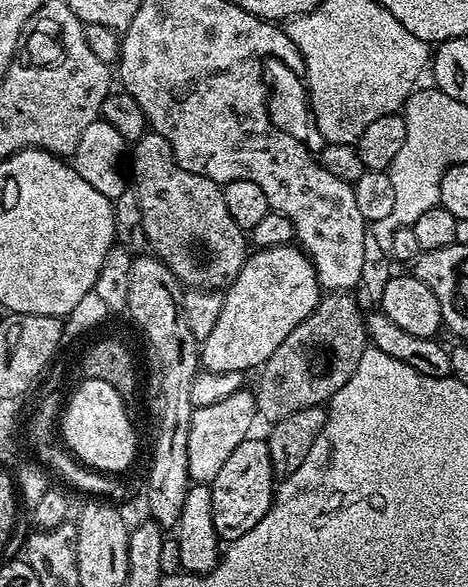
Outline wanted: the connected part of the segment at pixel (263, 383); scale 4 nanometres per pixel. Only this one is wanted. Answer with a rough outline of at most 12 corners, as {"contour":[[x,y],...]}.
{"contour":[[347,291],[315,311],[260,366],[269,423],[328,402],[369,347]]}

